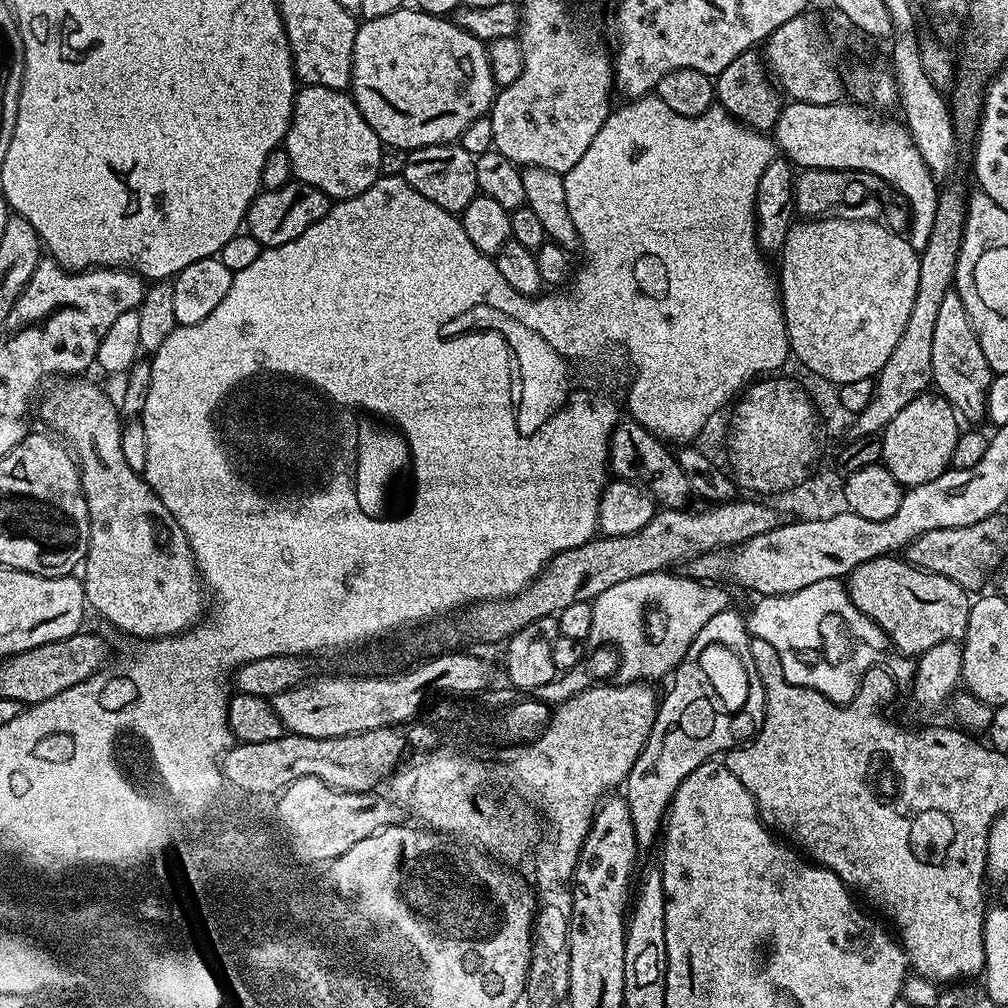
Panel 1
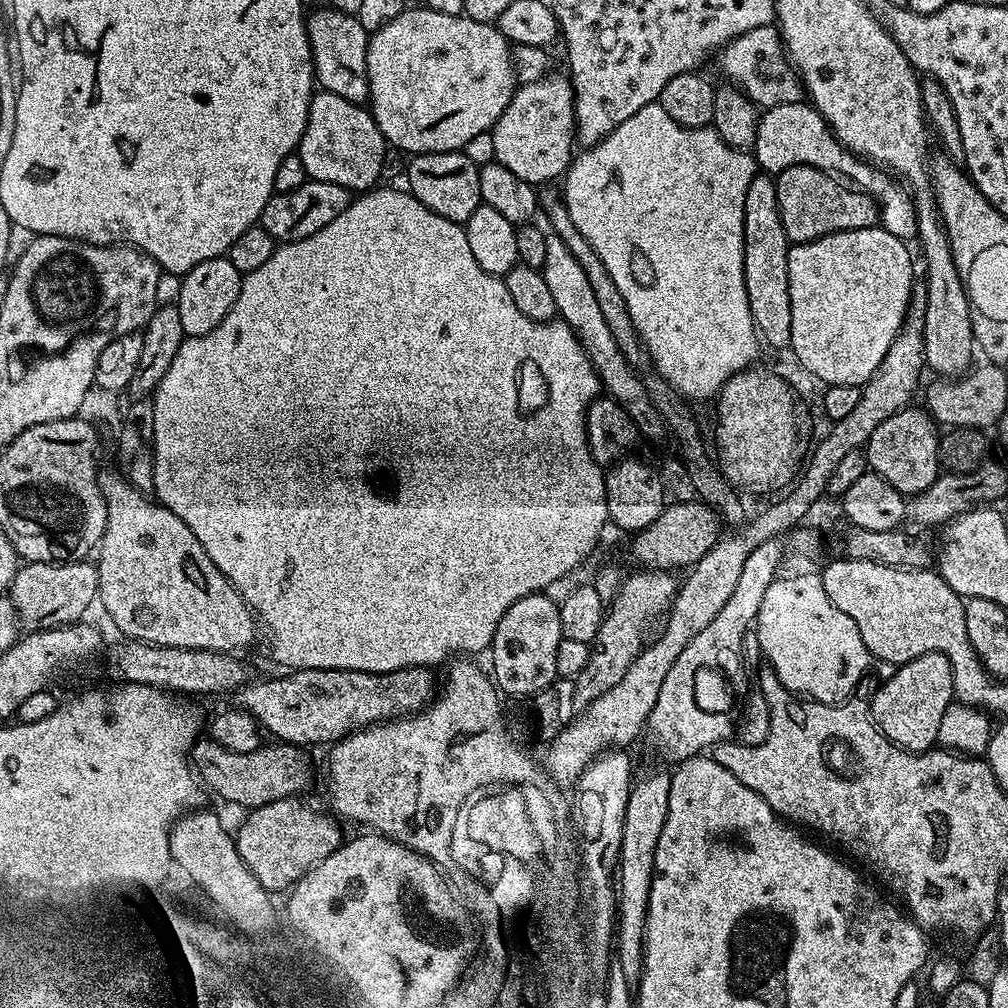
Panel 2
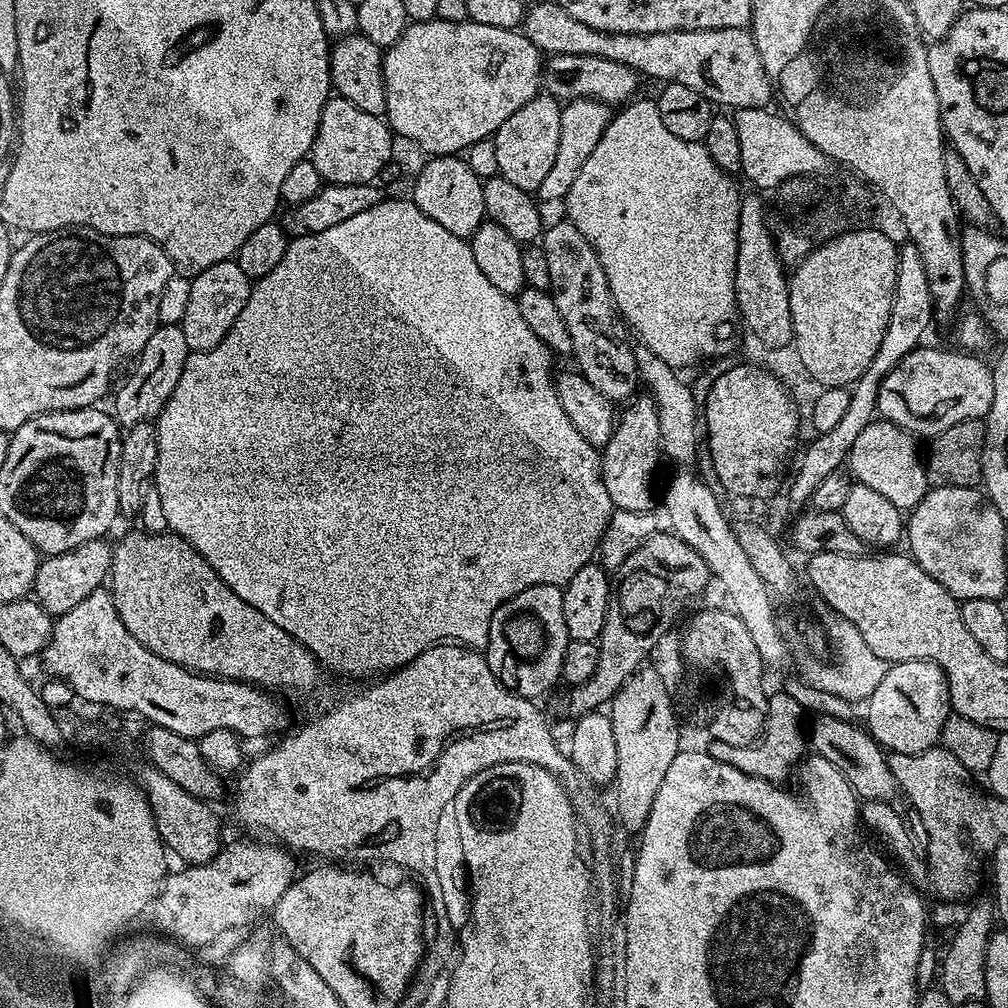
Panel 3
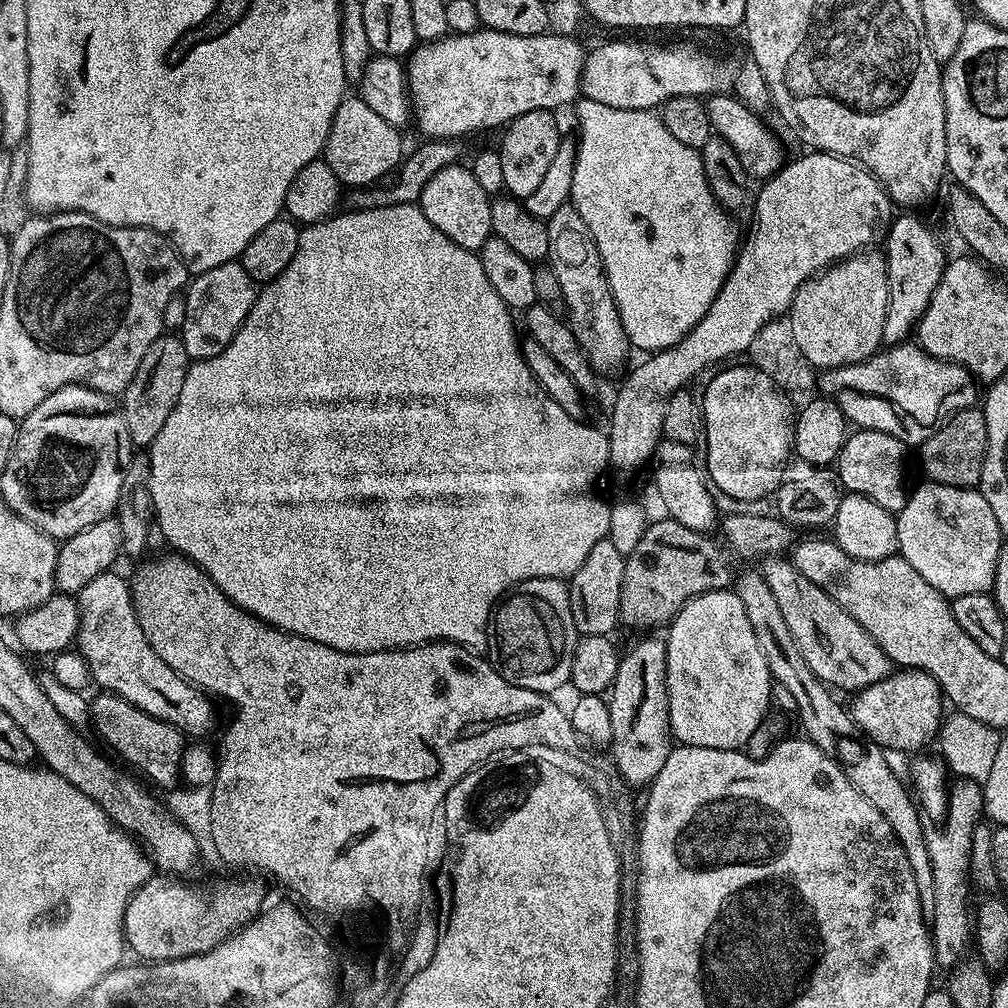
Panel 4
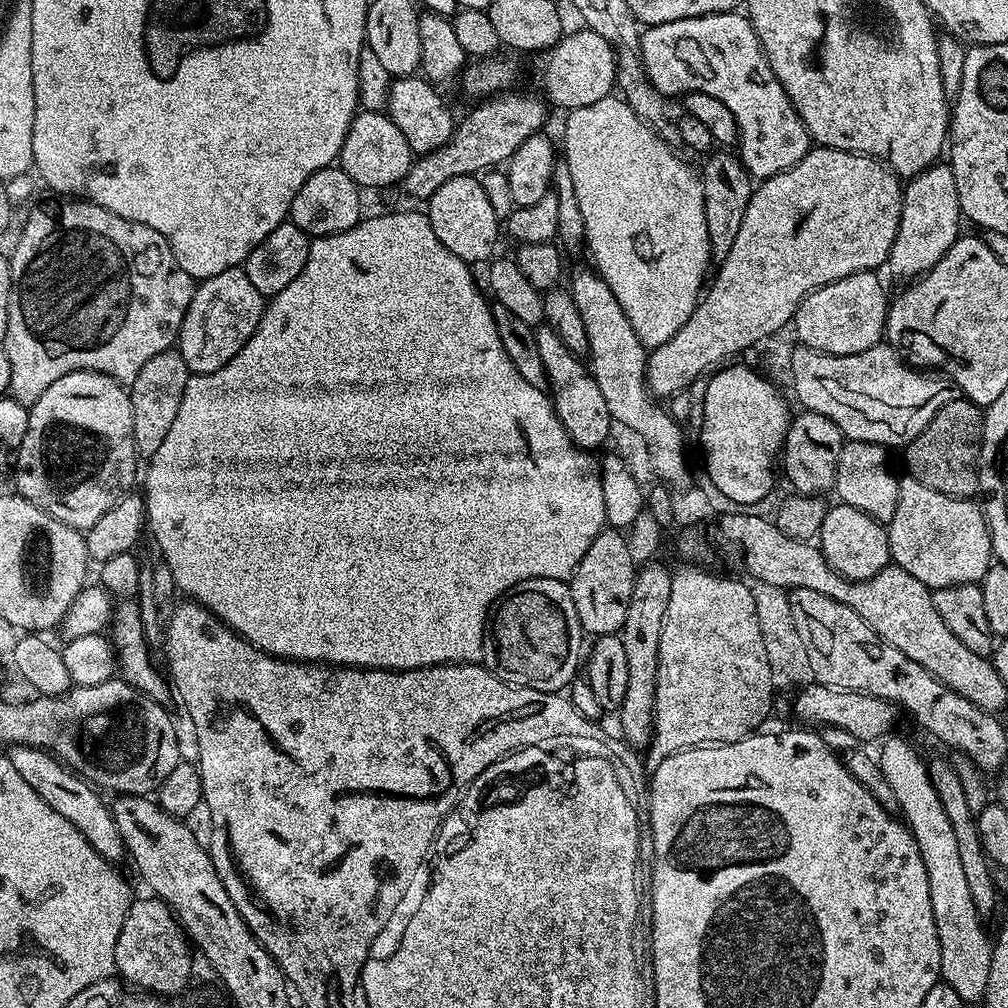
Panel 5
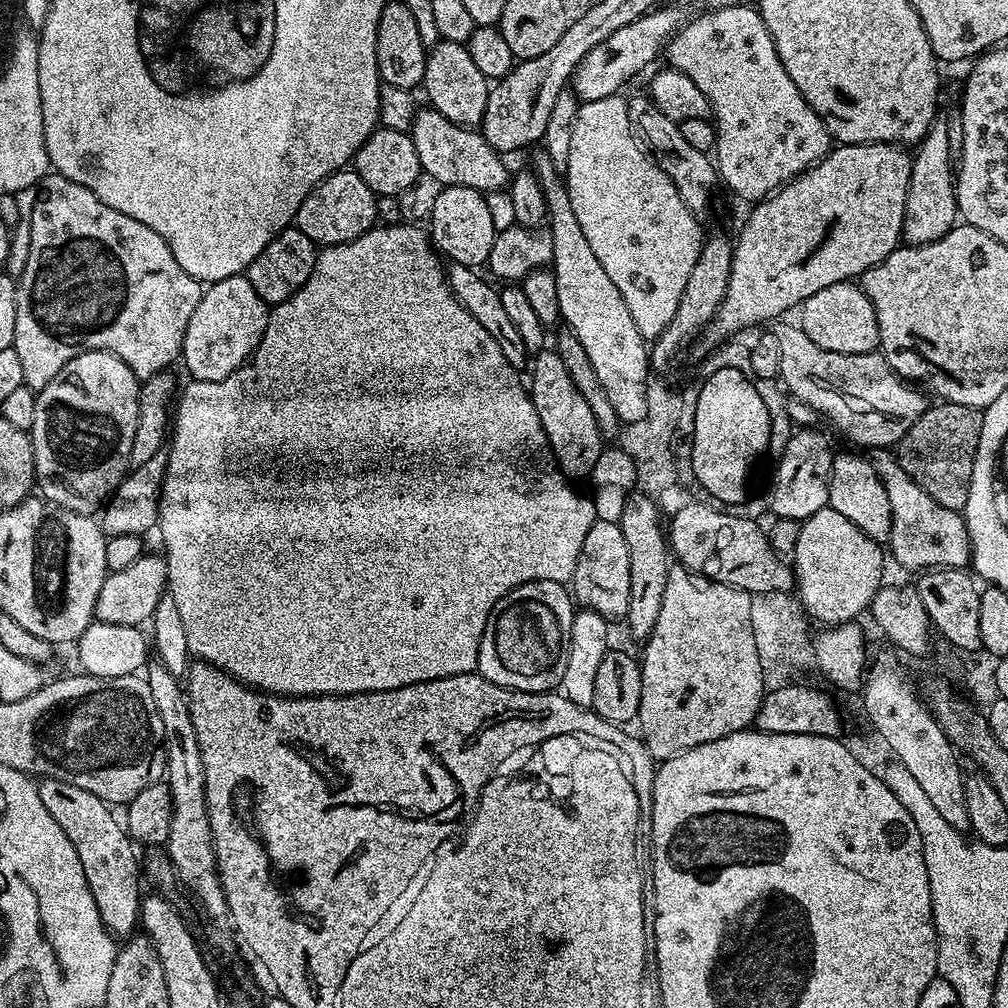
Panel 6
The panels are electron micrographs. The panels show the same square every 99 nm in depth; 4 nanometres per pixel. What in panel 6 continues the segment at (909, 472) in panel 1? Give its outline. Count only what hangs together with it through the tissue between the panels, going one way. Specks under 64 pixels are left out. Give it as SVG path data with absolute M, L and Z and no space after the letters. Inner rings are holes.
M852 452L833 455L832 473L828 483L828 507L838 510L838 514L850 518L862 534L866 534L874 543L887 545L892 538L892 511L890 498L886 498L886 486L878 478L871 459L867 455L855 456Z

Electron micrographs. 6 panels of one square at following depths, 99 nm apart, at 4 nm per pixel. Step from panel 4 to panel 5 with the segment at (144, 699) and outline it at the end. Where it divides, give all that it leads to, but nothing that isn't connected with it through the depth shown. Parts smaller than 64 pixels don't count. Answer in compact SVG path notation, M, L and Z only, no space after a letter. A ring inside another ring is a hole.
M132 552L126 554L118 554L114 558L103 561L99 565L100 577L99 583L107 588L112 593L113 597L120 598L120 596L130 596L130 600L124 600L115 605L112 614L112 623L110 625L110 639L112 647L116 650L116 663L118 665L119 675L130 686L134 686L142 694L146 694L151 700L158 700L161 702L167 701L170 684L158 669L152 665L153 653L147 644L147 640L143 634L142 619L139 618L139 606L135 599L138 592L138 574L141 568L141 561L135 560L135 555Z

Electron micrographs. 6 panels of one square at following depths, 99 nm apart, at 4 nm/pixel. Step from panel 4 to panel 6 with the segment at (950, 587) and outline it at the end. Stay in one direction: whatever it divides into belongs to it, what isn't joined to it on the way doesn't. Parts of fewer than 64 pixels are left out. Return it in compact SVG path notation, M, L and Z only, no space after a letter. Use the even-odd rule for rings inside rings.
M877 448L871 453L870 459L882 486L886 486L886 498L890 498L890 510L892 511L891 559L893 556L902 567L916 568L915 570L964 568L969 563L972 547L968 541L968 531L963 515L934 502L934 498L930 498L926 494L926 490L922 490L922 486L918 486L918 482L914 482L910 478L910 474L906 474L906 470L902 470L902 466L896 460L895 451Z

